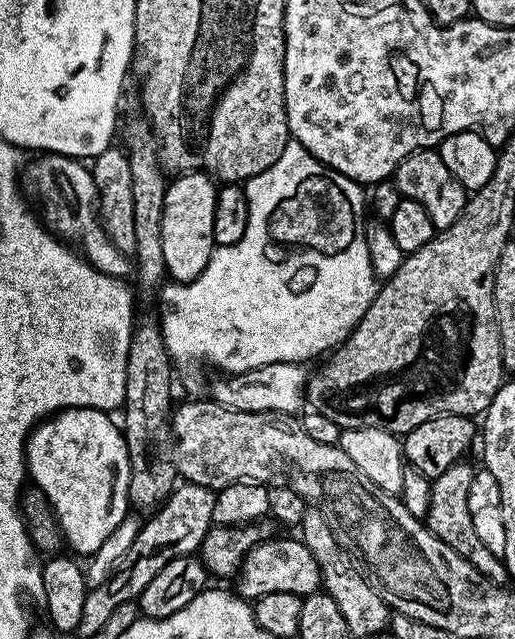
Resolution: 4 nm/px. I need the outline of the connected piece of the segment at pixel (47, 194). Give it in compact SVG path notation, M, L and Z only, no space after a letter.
M41 153L37 162L29 161L26 166L31 197L40 201L39 213L43 225L57 238L78 248L79 253L98 272L111 278L127 279L133 273L134 262L110 240L100 219L98 191L92 179L91 169L83 161L67 158L61 154Z

